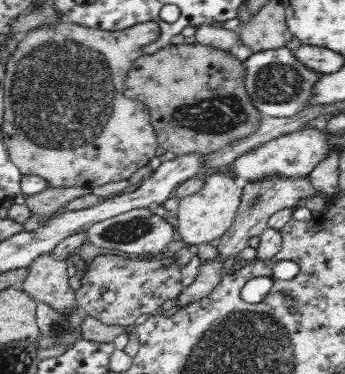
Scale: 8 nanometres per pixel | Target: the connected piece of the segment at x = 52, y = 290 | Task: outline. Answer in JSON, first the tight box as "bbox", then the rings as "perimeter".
{"bbox":[20,253,87,315],"perimeter":[[[48,253],[40,255],[29,265],[27,278],[20,289],[37,303],[47,303],[58,313],[67,315],[78,307],[82,315],[87,315],[85,309],[76,303],[75,291],[68,284],[68,266],[68,262],[55,260]]]}

